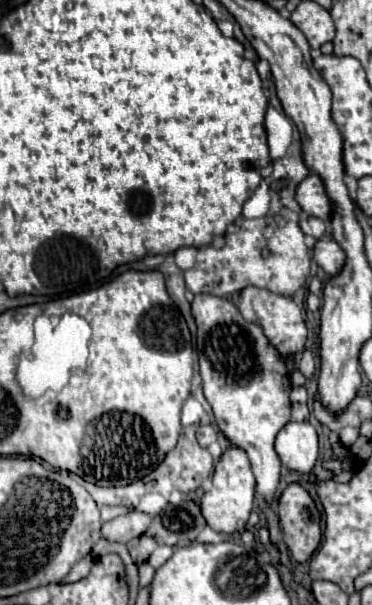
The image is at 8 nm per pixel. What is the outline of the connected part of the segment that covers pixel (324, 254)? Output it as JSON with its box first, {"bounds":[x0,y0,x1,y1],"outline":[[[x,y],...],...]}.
{"bounds":[314,239,346,275],"outline":[[[318,239],[316,245],[314,245],[314,261],[330,275],[338,275],[344,267],[344,261],[346,261],[346,255],[342,251],[342,247],[334,241],[334,239]]]}

